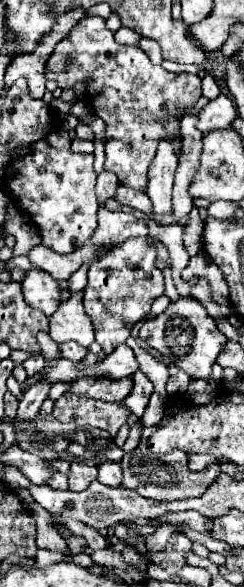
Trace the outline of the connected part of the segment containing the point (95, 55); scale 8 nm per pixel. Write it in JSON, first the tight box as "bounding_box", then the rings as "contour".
{"bounding_box":[46,17,202,191],"contour":[[[100,17],[82,19],[76,29],[56,45],[46,65],[46,79],[56,81],[60,89],[72,89],[78,83],[86,85],[94,115],[106,123],[104,169],[116,173],[120,183],[136,191],[146,189],[148,167],[162,139],[166,115],[180,113],[202,95],[198,75],[170,73],[162,65],[154,65],[142,49],[120,45]]]}

